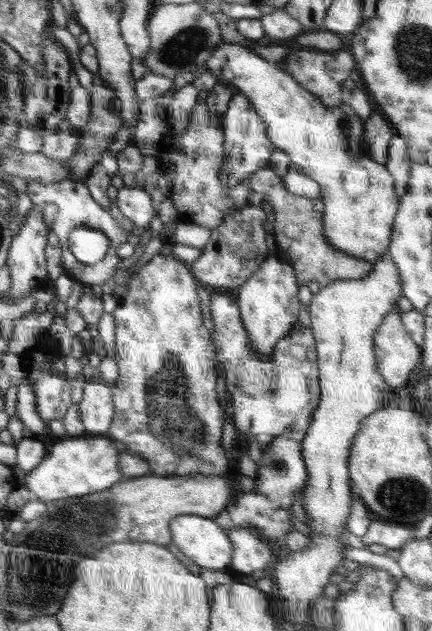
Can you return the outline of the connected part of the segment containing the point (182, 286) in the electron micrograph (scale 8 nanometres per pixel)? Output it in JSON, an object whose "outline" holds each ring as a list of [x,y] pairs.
{"outline":[[[162,254],[154,255],[139,272],[132,276],[128,284],[128,291],[119,299],[118,308],[111,313],[115,320],[115,358],[118,365],[119,377],[112,385],[112,395],[115,415],[113,416],[111,427],[105,435],[113,441],[121,441],[125,445],[125,452],[131,455],[143,457],[150,465],[147,476],[190,476],[191,474],[201,474],[204,476],[227,476],[229,475],[229,461],[225,450],[221,448],[223,435],[223,409],[217,397],[217,378],[220,362],[217,360],[217,350],[213,344],[212,334],[203,325],[203,315],[199,307],[200,298],[196,290],[197,279],[190,272],[190,267],[185,265],[174,256],[167,258]]]}

